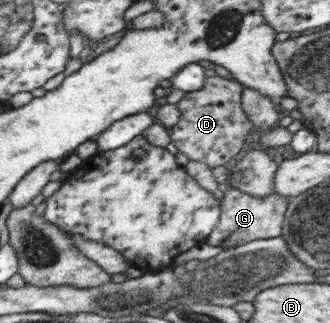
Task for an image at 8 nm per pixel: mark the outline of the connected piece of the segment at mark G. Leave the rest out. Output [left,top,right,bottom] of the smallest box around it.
[208,187,289,249]

